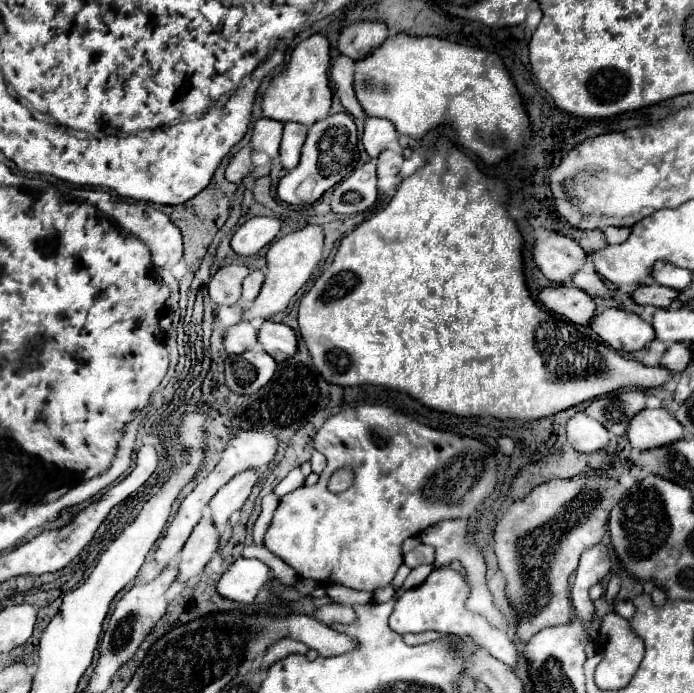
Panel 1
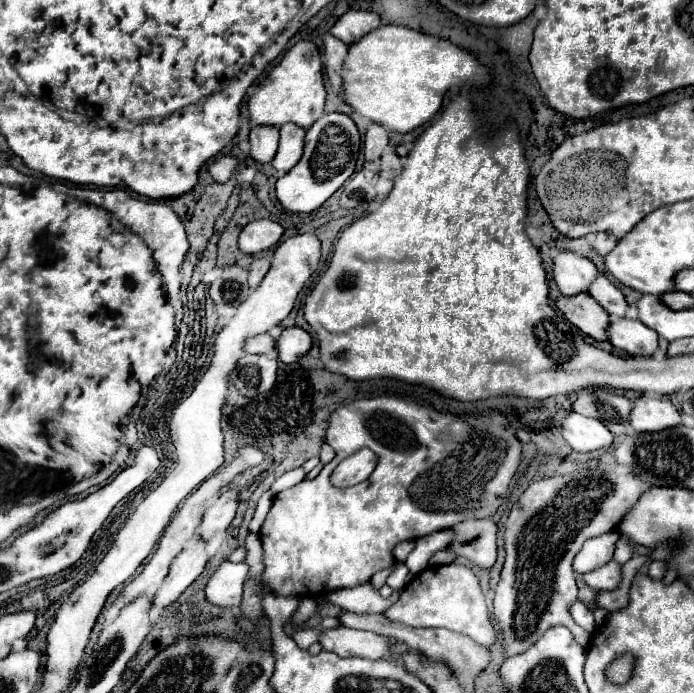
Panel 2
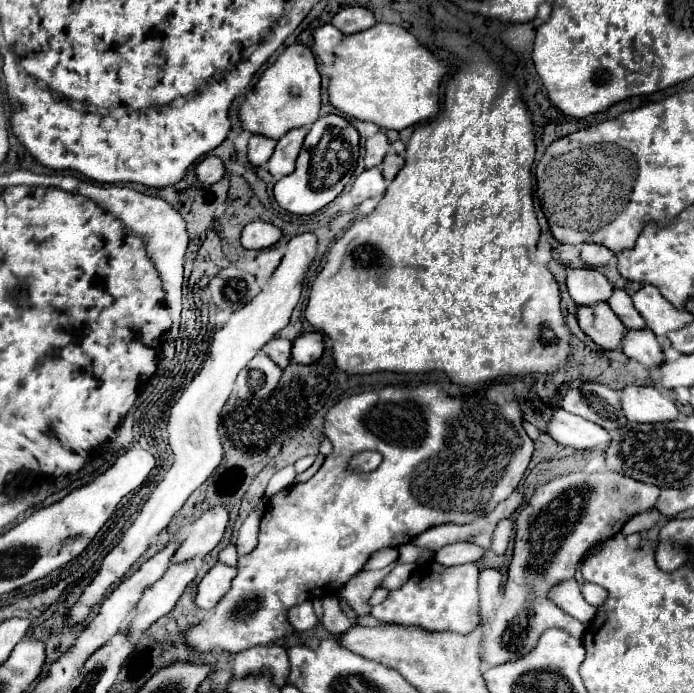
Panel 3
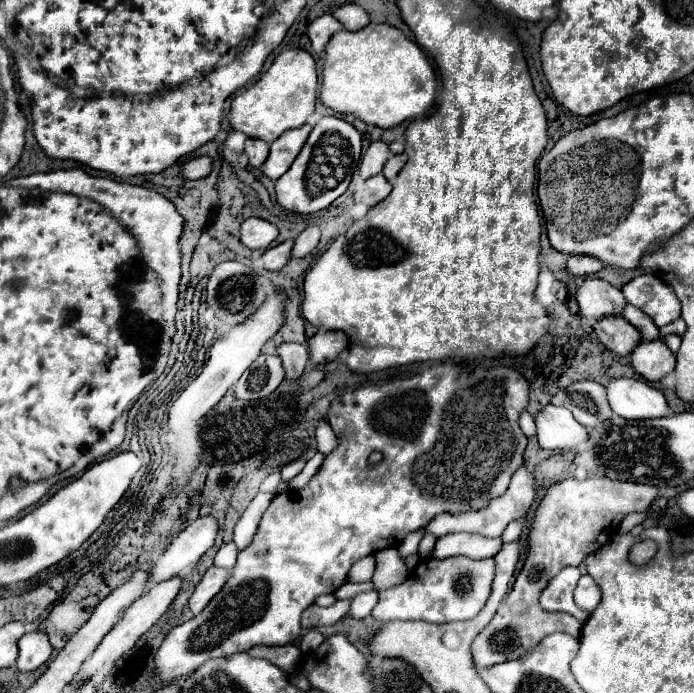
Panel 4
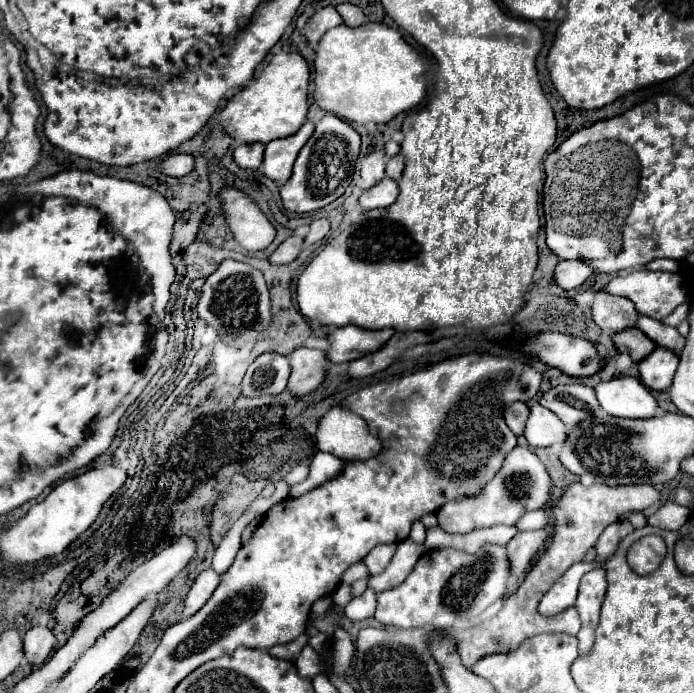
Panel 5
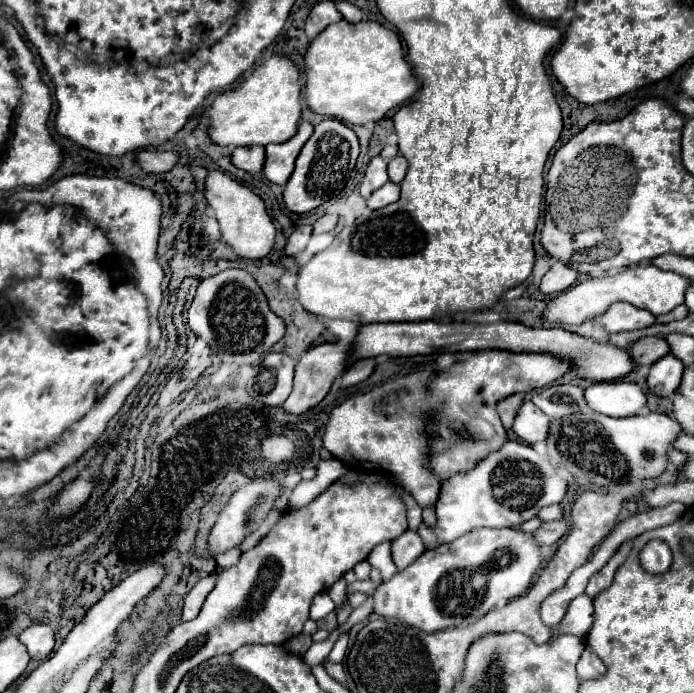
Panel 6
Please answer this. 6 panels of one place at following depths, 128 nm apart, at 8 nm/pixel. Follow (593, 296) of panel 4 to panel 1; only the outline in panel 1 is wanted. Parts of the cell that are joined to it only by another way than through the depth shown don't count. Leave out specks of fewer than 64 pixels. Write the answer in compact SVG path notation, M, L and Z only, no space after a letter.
M548 232L546 238L534 244L534 260L542 274L554 284L566 284L576 270L586 266L586 252L574 242L556 232Z

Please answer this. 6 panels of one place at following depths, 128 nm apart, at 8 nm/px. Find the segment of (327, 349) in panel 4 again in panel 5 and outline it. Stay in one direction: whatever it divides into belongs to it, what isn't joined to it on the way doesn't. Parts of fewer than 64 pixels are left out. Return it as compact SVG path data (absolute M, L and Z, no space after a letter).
M344 326L336 332L328 334L328 360L332 362L350 362L358 356L374 352L376 348L384 346L392 338L392 330L364 330L356 326Z

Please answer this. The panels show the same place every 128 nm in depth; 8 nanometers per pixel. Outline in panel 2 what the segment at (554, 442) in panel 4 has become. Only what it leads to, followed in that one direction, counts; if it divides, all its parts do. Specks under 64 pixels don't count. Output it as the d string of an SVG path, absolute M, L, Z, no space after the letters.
M570 412L564 418L562 436L576 452L594 452L612 444L612 432L600 424L600 420L592 420L576 412Z

